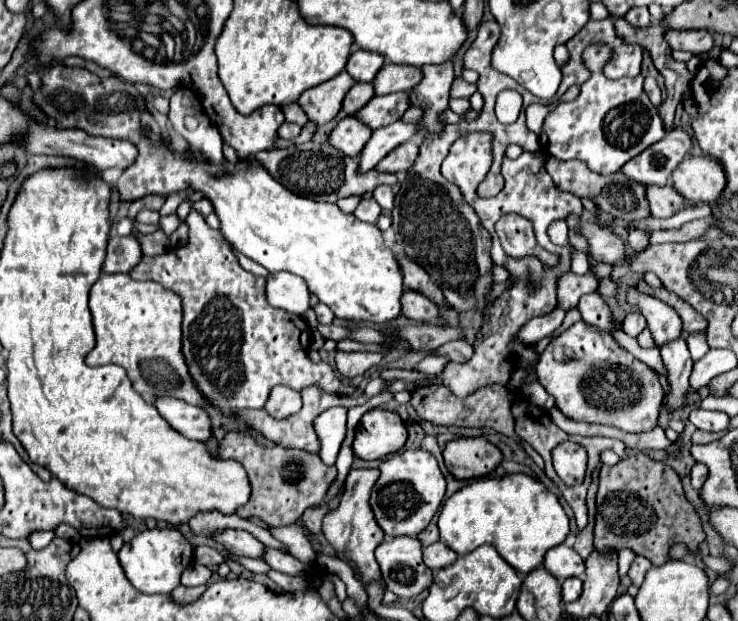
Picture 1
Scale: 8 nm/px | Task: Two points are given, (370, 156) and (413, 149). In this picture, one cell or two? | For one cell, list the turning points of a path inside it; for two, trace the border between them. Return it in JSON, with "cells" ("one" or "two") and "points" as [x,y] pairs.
{"cells":"two","points":[[376,168],[376,165],[391,150],[415,138]]}

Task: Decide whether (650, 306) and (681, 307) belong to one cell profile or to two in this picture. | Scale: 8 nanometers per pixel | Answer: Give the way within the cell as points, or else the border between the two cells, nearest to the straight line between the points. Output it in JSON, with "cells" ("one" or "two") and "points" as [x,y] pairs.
{"cells":"two","points":[[638,286],[640,291],[656,296],[659,300],[666,302],[671,308],[675,309],[679,318],[681,318],[682,329],[685,334]]}

